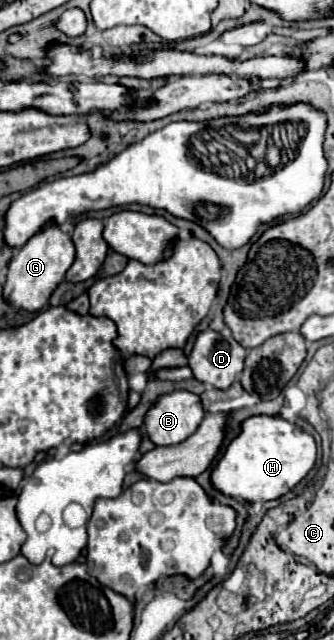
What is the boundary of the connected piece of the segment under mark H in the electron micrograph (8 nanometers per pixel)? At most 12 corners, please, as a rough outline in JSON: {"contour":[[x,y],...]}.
{"contour":[[281,417],[241,425],[211,473],[243,501],[273,501],[317,461],[313,435]]}

